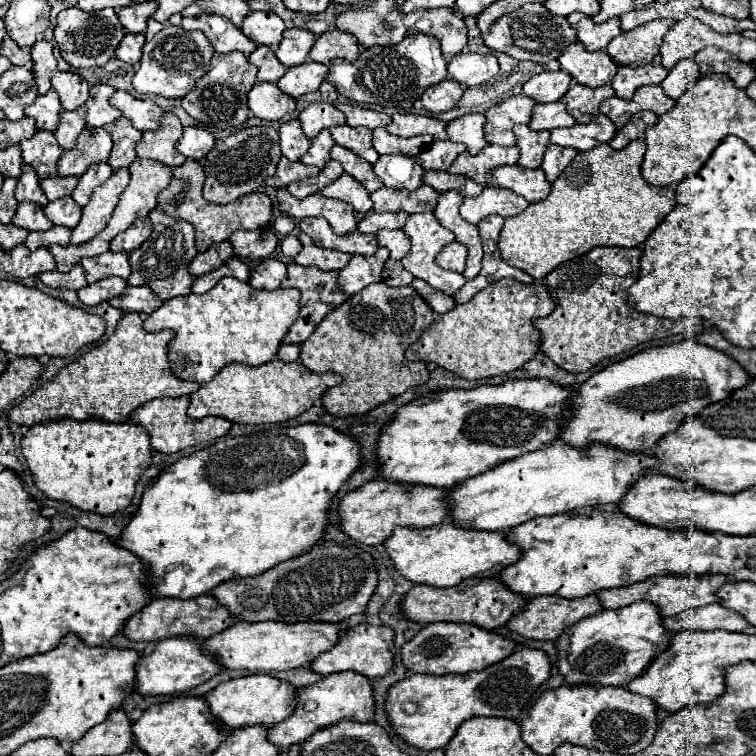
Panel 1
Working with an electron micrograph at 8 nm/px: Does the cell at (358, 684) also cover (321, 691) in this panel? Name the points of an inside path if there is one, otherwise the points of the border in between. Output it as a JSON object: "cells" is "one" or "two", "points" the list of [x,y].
{"cells":"one","points":[[337,693]]}

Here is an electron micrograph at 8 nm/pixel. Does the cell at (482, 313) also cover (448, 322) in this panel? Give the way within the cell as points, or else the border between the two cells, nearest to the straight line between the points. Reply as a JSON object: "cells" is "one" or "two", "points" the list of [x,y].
{"cells":"one","points":[[463,314]]}

